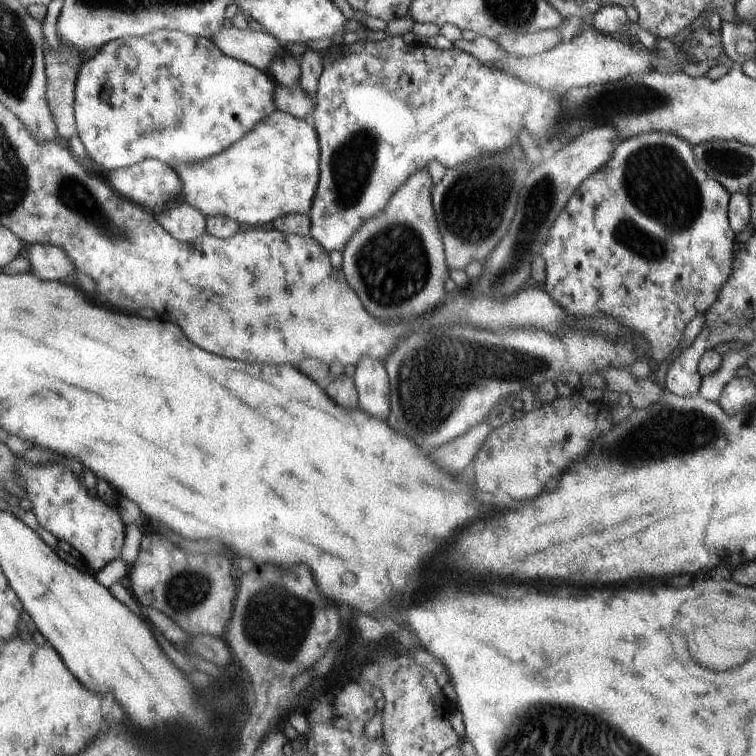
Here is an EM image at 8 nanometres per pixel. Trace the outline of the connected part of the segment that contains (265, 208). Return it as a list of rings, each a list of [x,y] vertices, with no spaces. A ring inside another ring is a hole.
[[[276,109],[221,153],[170,167],[181,182],[177,204],[190,205],[206,218],[231,218],[247,228],[261,227],[282,215],[307,215],[319,181],[319,156],[315,128]]]

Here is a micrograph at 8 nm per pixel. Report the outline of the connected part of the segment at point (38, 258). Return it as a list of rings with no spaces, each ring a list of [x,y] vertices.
[[[51,244],[24,246],[23,254],[32,267],[31,272],[42,280],[62,280],[76,270],[64,250]]]

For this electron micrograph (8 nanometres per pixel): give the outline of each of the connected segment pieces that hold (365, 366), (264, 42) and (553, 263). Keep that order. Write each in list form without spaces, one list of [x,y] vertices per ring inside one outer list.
[[[360,357],[355,369],[353,381],[359,408],[370,416],[388,422],[390,385],[385,364],[380,359]]]
[[[234,25],[229,28],[223,26],[211,36],[210,40],[226,56],[265,72],[276,57],[288,54],[284,44],[276,37],[250,27],[243,30]]]
[[[656,131],[642,133],[623,141],[616,141],[615,146],[610,160],[582,181],[582,184],[568,199],[564,210],[558,214],[549,228],[547,240],[541,248],[541,256],[544,258],[546,268],[546,281],[541,287],[569,315],[582,319],[605,315],[618,321],[622,327],[641,335],[651,345],[650,356],[660,364],[681,344],[684,329],[688,326],[691,318],[709,309],[718,293],[721,293],[724,281],[727,281],[730,276],[734,260],[732,246],[735,238],[735,232],[730,226],[727,215],[731,193],[718,181],[710,178],[706,171],[697,165],[693,146],[673,134]]]

